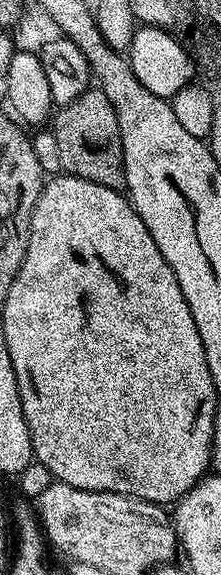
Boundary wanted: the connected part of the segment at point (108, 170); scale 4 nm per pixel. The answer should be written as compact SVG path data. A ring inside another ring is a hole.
M86 90L82 97L59 108L51 120L50 130L58 141L63 174L82 177L94 181L94 185L106 185L115 191L125 190L124 150L118 129L118 113L114 113L114 105L110 105L110 97L106 97L104 91Z

